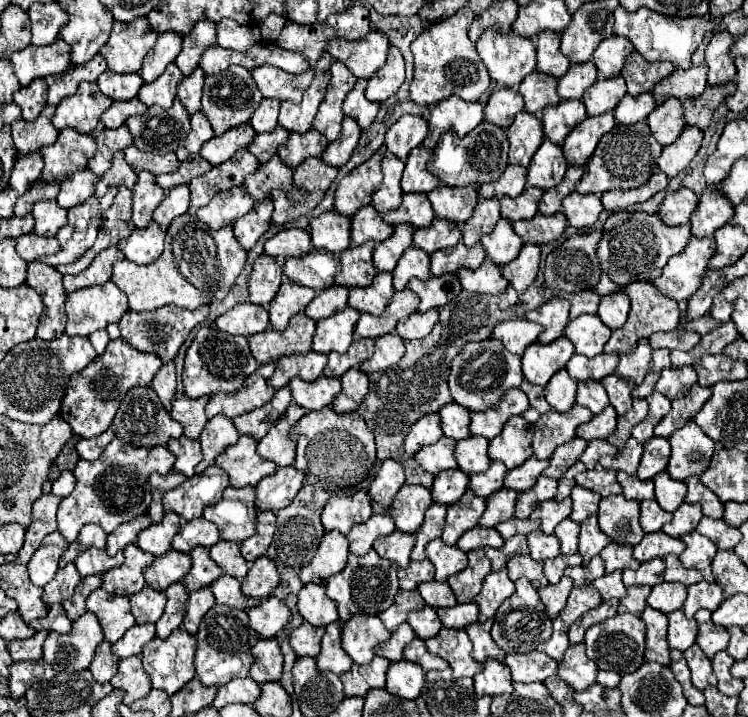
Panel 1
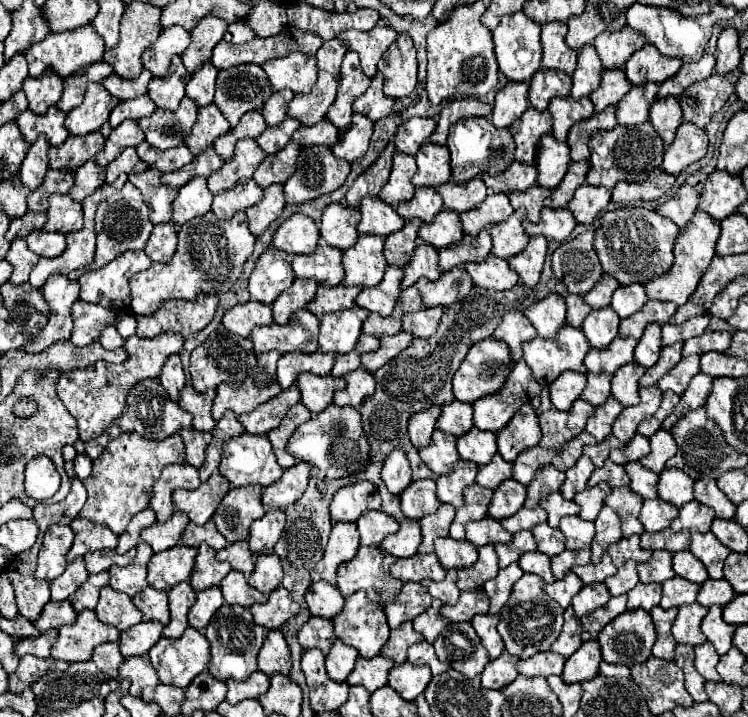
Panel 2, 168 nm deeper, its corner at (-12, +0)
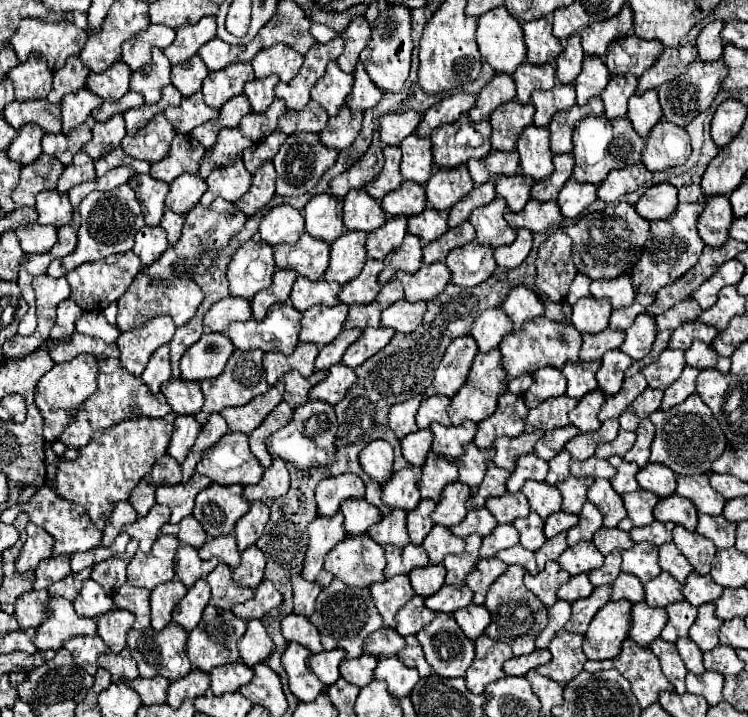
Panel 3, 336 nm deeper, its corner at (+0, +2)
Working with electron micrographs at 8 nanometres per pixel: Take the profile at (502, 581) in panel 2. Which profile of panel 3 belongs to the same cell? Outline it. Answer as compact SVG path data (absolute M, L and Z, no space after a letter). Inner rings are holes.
M488 558L476 564L476 570L470 572L466 580L466 584L474 590L474 604L484 604L490 584L496 578L500 578L506 570L508 570L508 564L504 564L500 558Z

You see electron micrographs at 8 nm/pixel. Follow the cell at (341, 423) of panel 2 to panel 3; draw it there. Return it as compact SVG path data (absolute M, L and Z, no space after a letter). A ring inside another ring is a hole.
M308 400L304 406L298 406L294 410L292 420L284 428L280 428L276 434L272 434L266 440L266 446L272 456L286 460L298 470L324 468L336 462L336 444L334 444L336 432L338 432L338 420L336 420L334 408L328 402Z

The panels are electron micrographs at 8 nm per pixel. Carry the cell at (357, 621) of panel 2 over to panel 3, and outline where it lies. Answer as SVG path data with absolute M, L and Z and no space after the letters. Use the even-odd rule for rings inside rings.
M332 580L328 588L324 588L316 600L316 612L310 616L310 622L318 628L324 650L342 648L346 650L346 658L358 658L362 654L364 640L378 628L382 628L380 614L376 606L370 602L368 588L358 590L342 584L340 580Z

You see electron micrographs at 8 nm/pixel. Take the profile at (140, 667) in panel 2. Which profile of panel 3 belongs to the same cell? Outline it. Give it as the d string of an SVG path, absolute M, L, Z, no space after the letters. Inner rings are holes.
M124 648L120 654L106 652L98 658L98 666L108 670L112 674L112 682L116 680L136 680L138 678L138 668L136 662L130 656L130 650Z

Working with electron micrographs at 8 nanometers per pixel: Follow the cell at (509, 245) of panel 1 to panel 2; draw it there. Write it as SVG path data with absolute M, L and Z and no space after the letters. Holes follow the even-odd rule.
M518 208L508 220L492 226L490 230L490 236L494 242L492 254L496 254L498 258L512 258L526 248L530 238L522 228L522 218L524 218L524 210Z

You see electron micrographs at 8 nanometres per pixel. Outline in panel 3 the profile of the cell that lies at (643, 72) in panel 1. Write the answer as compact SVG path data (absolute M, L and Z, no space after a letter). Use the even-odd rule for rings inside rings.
M634 34L616 40L606 52L606 66L610 74L642 76L662 56L664 46L658 40L642 40Z

